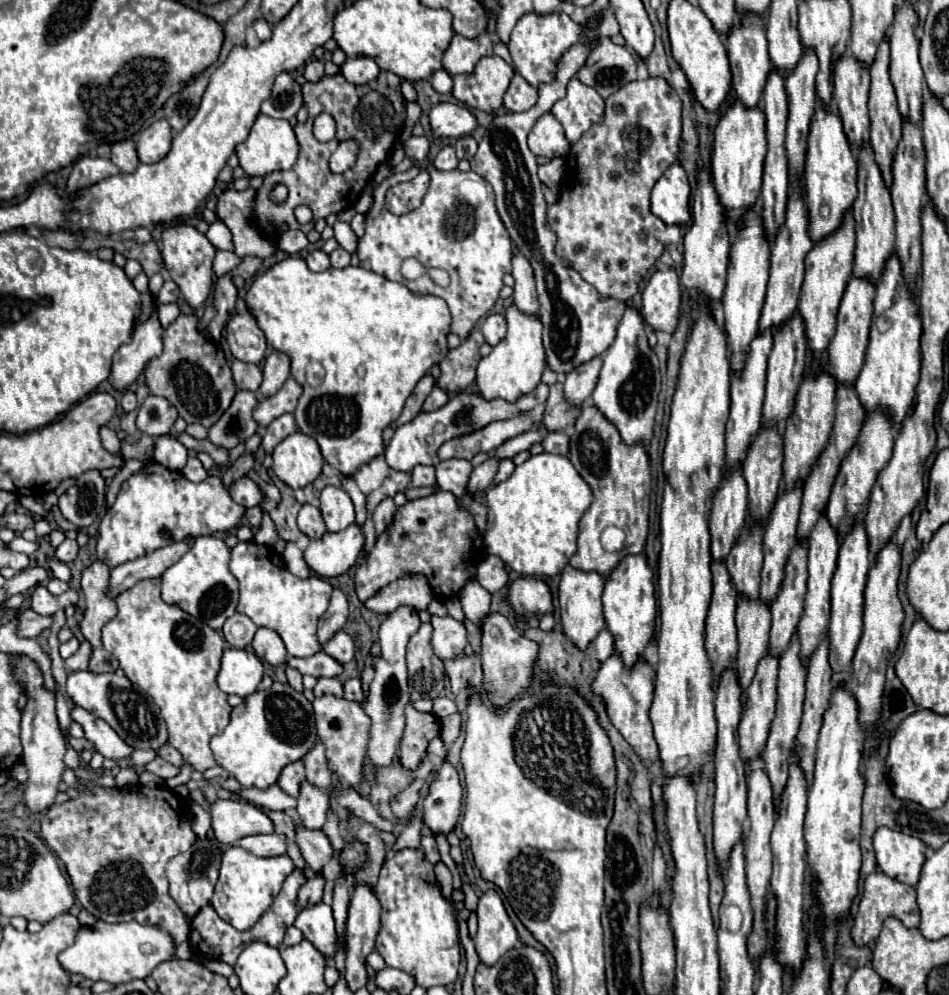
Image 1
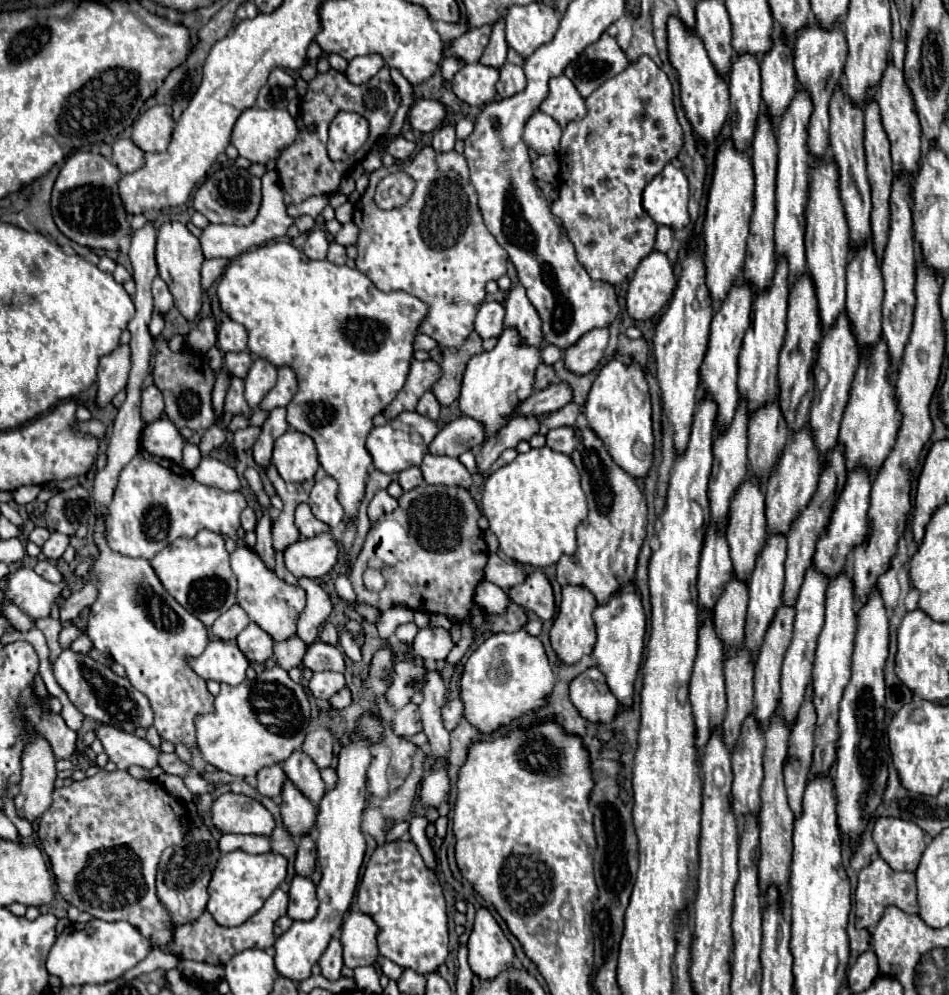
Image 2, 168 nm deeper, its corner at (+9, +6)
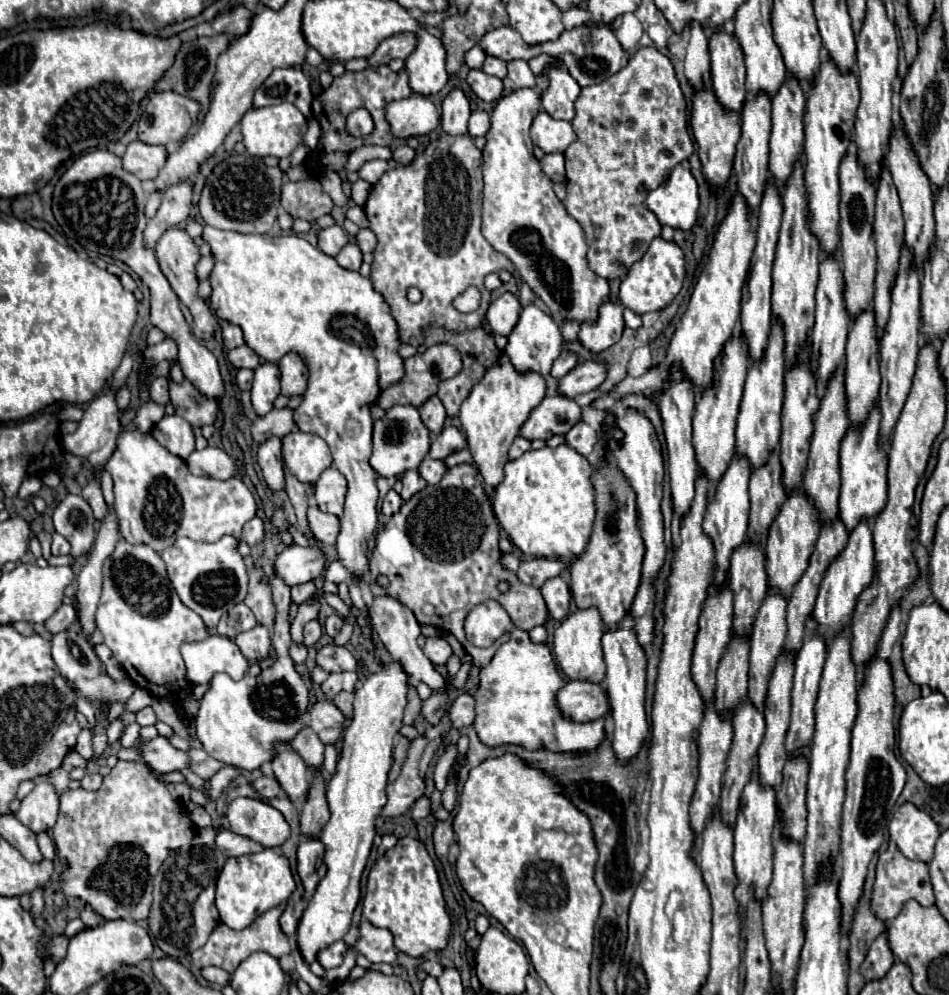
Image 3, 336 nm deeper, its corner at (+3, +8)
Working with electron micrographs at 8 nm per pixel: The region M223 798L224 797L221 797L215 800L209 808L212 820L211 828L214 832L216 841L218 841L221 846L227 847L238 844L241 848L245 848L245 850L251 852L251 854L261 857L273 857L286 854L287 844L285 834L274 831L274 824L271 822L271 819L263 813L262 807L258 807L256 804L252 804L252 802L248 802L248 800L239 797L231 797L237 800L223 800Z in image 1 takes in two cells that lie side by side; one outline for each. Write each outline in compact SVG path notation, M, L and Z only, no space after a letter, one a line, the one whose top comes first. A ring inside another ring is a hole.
M231 797L237 800L223 798L215 800L209 808L211 828L221 846L236 845L245 836L274 832L274 824L262 807L239 797Z
M272 832L271 834L253 834L245 836L237 843L251 854L261 857L273 857L286 854L287 844L285 834Z

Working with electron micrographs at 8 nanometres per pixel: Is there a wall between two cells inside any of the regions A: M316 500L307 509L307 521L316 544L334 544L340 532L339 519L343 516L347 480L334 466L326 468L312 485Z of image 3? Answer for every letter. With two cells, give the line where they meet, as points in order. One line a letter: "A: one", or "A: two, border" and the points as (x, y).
A: two, border (313, 503), (323, 511), (333, 514), (338, 519)

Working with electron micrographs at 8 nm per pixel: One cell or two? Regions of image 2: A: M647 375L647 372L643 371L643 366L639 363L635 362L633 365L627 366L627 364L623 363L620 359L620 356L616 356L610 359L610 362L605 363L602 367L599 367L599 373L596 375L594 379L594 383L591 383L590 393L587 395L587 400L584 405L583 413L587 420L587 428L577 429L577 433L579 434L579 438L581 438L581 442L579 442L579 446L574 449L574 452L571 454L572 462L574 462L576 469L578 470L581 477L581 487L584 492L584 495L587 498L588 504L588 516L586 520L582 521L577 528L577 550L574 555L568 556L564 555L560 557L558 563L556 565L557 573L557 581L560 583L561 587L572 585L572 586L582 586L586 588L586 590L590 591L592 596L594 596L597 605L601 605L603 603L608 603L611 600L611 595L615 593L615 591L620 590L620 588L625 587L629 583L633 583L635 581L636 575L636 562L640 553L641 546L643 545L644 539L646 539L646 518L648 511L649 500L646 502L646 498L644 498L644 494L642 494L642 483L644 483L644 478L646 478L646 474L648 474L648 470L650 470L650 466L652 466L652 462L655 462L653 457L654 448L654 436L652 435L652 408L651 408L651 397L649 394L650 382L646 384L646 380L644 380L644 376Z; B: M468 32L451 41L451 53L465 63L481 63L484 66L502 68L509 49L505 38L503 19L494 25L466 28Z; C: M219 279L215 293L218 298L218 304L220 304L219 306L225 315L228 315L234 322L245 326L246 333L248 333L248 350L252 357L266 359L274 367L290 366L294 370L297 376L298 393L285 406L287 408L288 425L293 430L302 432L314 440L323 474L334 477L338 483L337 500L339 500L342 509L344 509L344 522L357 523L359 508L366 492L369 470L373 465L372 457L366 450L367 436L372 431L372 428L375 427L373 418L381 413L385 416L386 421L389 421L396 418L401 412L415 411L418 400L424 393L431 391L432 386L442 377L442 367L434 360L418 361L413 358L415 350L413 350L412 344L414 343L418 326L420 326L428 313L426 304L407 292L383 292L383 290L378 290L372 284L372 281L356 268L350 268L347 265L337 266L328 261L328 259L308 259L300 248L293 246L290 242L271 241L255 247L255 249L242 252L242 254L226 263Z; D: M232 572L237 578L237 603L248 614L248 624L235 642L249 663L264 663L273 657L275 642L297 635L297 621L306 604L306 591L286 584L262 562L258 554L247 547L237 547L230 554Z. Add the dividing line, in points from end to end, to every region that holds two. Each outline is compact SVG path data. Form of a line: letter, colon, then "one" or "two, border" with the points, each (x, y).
A: two, border (587, 428), (599, 439), (615, 463), (642, 482)
B: two, border (493, 25), (486, 47), (479, 57), (479, 62)
C: two, border (412, 356), (409, 359), (409, 370), (402, 387), (381, 413)
D: two, border (251, 623), (259, 625), (275, 641)

